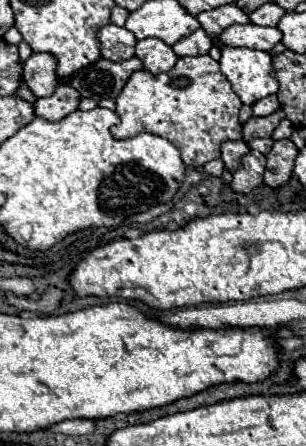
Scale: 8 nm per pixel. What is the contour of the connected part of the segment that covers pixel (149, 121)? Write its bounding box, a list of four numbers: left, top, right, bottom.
[112,54,242,168]

